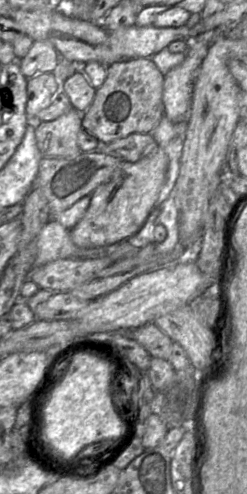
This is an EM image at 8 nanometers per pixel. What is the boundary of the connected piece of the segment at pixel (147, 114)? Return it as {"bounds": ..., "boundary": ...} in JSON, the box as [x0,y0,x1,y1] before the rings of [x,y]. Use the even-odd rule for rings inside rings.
{"bounds":[82,57,164,145],"boundary":[[[151,57],[120,60],[107,65],[107,76],[96,89],[94,99],[82,113],[82,128],[97,138],[100,145],[132,133],[151,133],[164,116],[164,75]]]}

